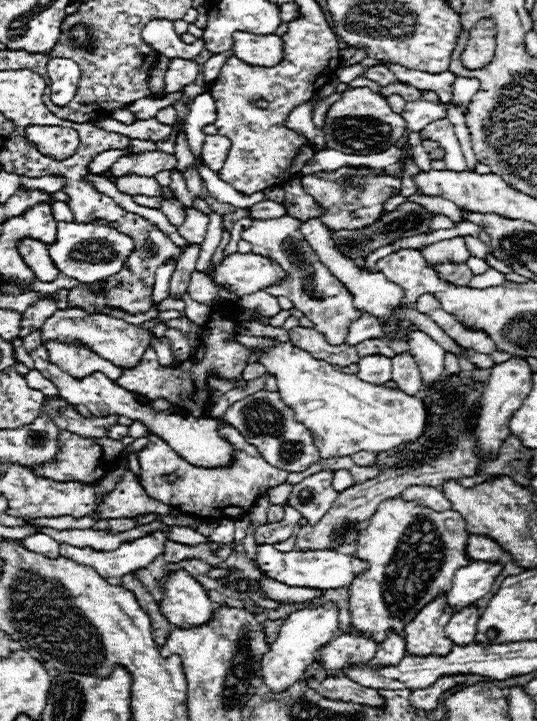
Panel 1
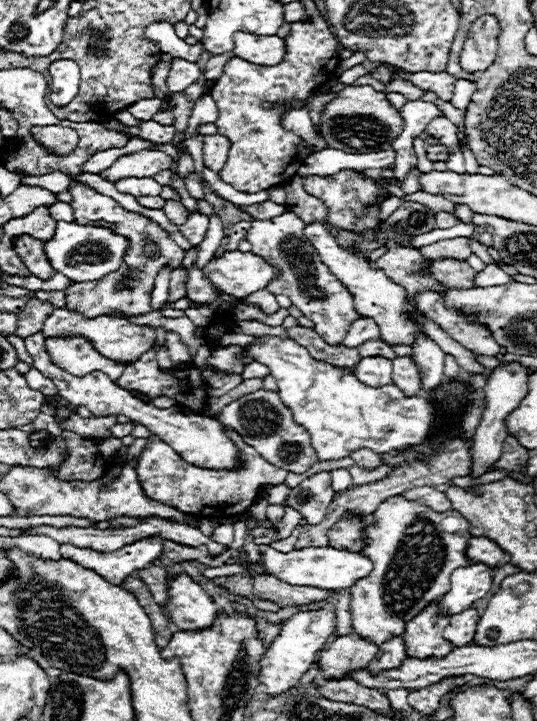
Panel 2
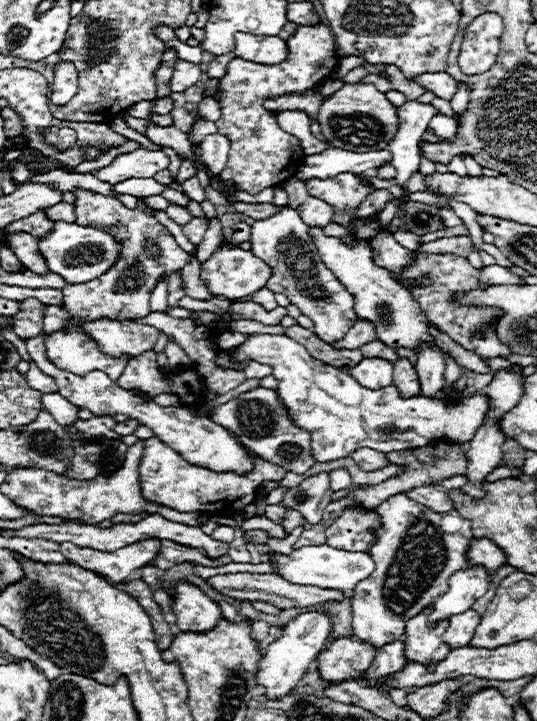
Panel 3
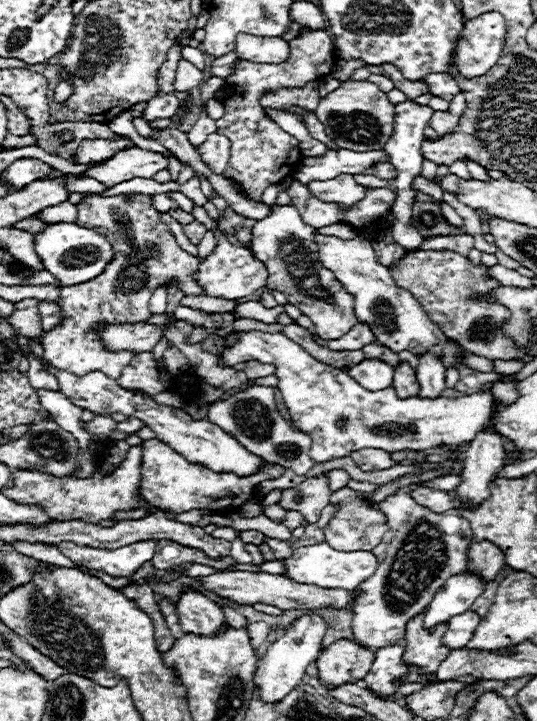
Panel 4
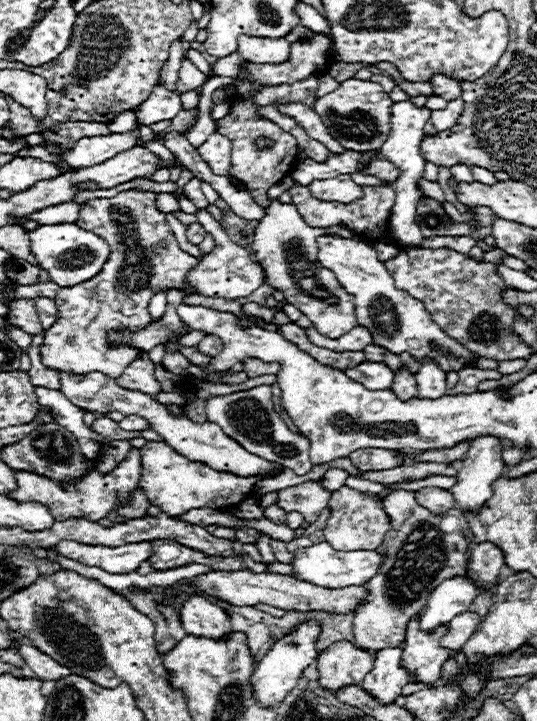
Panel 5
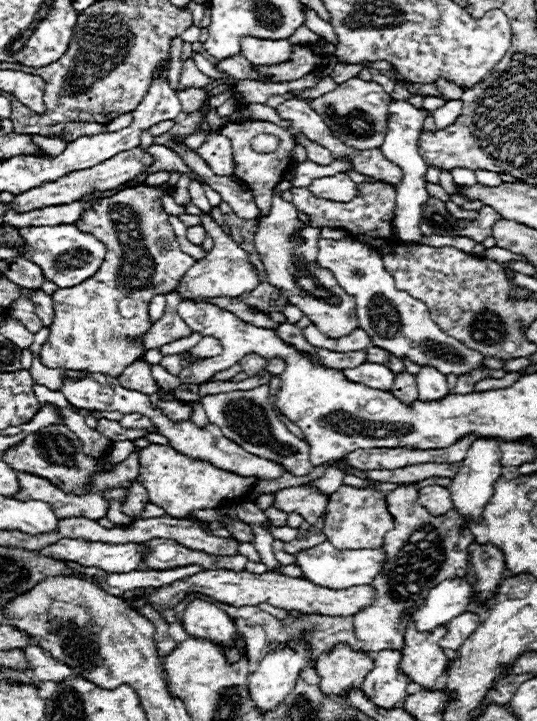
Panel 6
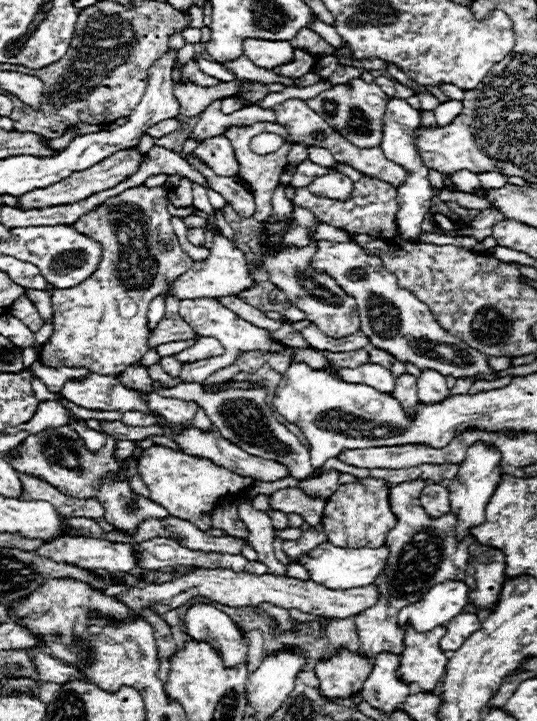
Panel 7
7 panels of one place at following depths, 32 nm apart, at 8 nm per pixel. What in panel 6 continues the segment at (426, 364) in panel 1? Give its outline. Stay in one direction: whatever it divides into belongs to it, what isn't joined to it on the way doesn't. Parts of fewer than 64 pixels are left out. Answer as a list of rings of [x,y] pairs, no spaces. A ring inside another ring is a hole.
[[[422,368],[420,374],[416,376],[418,382],[418,400],[442,400],[448,396],[448,386],[446,386],[446,376],[438,372],[436,368]]]

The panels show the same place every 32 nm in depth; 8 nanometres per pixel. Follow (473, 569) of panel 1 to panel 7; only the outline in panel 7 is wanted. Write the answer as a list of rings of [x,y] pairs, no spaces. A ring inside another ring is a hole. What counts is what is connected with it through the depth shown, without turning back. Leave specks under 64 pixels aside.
[[[444,582],[434,588],[430,588],[420,602],[406,606],[398,614],[398,626],[414,626],[416,632],[430,632],[436,626],[448,624],[454,616],[460,614],[460,610],[468,604],[468,586],[464,582]]]

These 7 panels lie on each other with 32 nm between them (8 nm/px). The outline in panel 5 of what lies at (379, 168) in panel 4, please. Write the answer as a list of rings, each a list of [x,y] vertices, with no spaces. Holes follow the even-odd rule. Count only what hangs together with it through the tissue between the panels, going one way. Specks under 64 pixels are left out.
[[[372,156],[372,160],[370,160],[368,164],[360,166],[360,172],[362,172],[362,174],[376,176],[376,178],[380,178],[380,180],[384,180],[384,182],[394,182],[394,180],[398,180],[398,176],[400,176],[400,170],[398,170],[392,162],[384,160],[384,158],[380,158],[380,156]]]

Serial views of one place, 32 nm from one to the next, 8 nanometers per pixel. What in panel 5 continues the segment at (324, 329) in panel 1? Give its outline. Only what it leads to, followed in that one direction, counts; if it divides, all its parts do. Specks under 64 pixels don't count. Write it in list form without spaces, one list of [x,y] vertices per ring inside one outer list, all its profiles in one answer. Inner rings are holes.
[[[278,198],[272,200],[266,216],[258,222],[254,238],[252,238],[252,248],[264,266],[266,272],[266,282],[284,292],[286,300],[300,308],[302,314],[306,314],[316,330],[328,338],[340,338],[342,334],[348,334],[354,326],[358,326],[356,320],[356,308],[354,308],[354,298],[338,284],[334,274],[322,266],[318,266],[316,254],[318,254],[318,244],[316,238],[324,230],[308,226],[294,204],[282,204]]]

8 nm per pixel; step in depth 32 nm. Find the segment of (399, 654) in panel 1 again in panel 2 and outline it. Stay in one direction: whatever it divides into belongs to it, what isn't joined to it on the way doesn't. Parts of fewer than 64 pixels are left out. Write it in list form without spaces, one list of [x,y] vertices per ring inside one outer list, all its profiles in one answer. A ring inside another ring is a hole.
[[[392,638],[390,642],[382,644],[378,654],[374,656],[374,660],[370,662],[370,674],[380,674],[380,672],[388,672],[394,668],[400,668],[402,662],[406,660],[406,650],[404,650],[404,640],[402,638]]]

